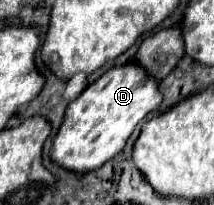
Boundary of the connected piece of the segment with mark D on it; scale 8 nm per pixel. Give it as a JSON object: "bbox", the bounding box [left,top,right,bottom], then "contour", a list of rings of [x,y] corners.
{"bbox":[49,62,161,174],"contour":[[[135,62],[125,66],[115,66],[105,72],[99,80],[89,84],[65,110],[65,118],[57,136],[53,138],[49,158],[57,166],[85,174],[101,168],[107,160],[119,154],[133,134],[135,126],[161,104],[159,82],[155,82],[141,66]]]}

